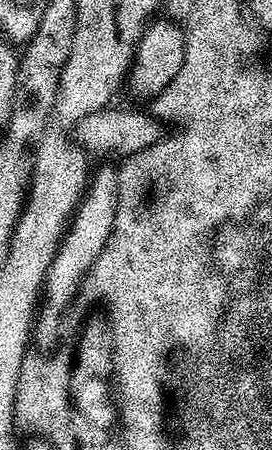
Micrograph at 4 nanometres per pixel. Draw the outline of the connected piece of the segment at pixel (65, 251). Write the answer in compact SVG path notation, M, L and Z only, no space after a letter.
M114 167L94 169L87 185L87 191L83 193L82 200L79 201L75 215L69 221L69 227L63 234L63 239L59 241L59 248L55 252L53 262L47 271L47 277L43 280L41 289L41 303L37 308L37 315L33 321L33 344L36 349L47 350L51 343L59 336L59 327L63 324L63 315L67 312L67 307L74 302L75 296L80 295L83 279L87 277L87 272L97 262L101 250L105 250L105 242L109 242L109 234L113 230L115 221L115 211L119 205L119 174Z

